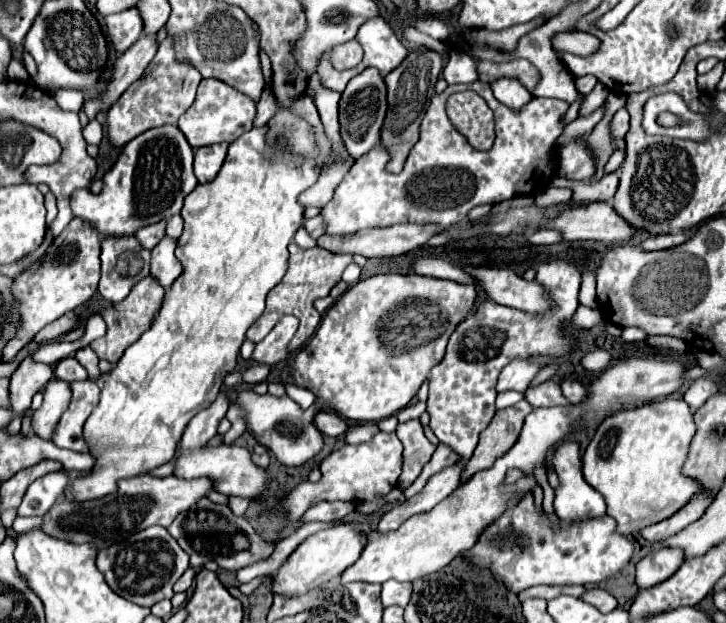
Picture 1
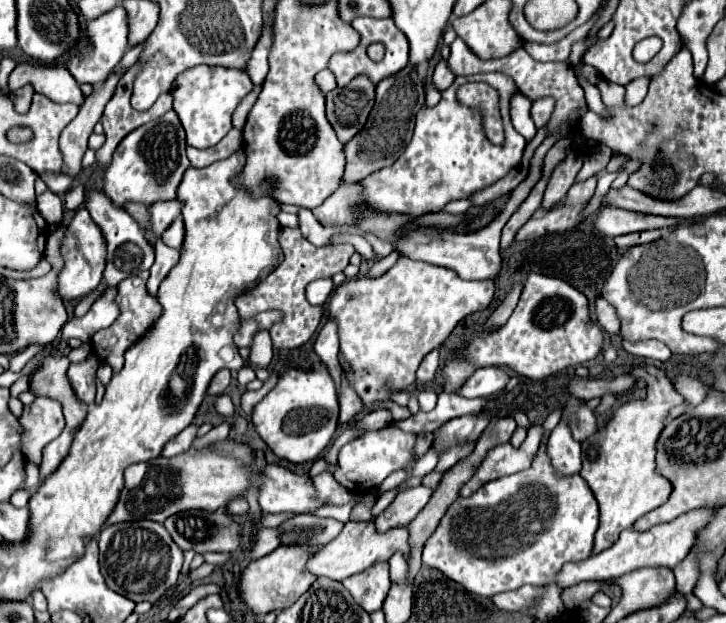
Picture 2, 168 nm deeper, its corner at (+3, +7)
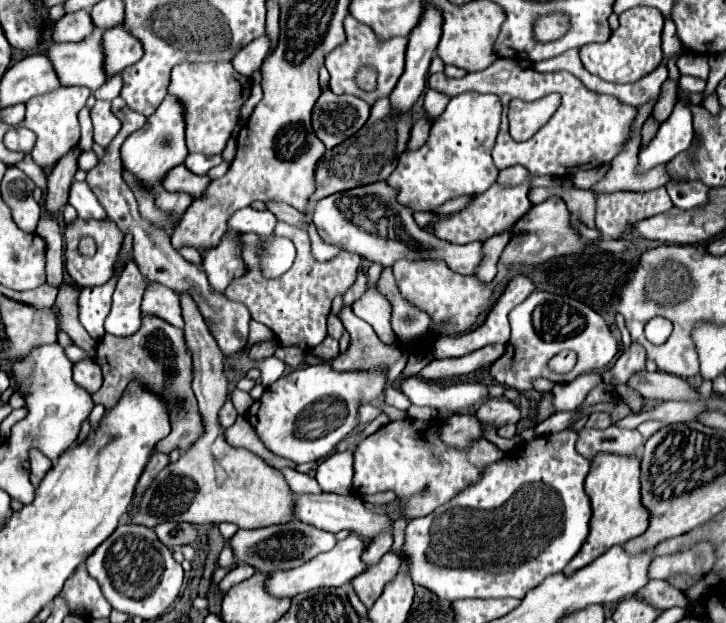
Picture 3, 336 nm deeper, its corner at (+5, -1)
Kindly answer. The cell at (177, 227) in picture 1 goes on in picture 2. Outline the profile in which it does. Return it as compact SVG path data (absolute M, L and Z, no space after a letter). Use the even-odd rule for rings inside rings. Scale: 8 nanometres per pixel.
M178 217L178 219L162 233L162 241L164 241L168 247L174 247L174 249L180 249L180 247L182 247L182 241L184 241L184 223L182 223L182 217Z

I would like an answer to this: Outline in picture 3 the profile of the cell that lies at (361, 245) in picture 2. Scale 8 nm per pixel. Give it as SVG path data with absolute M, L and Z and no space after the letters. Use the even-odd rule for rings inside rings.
M308 227L308 235L310 235L310 241L312 241L312 255L314 255L314 259L318 259L318 261L328 261L328 259L336 257L336 255L342 251L340 247L322 241L320 235L314 231L314 227Z

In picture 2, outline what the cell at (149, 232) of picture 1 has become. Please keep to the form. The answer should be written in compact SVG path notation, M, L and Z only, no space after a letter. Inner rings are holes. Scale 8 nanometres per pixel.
M170 199L166 203L154 203L154 207L150 207L150 215L152 215L152 231L156 235L162 235L176 217L180 217L182 213L182 203L178 199Z

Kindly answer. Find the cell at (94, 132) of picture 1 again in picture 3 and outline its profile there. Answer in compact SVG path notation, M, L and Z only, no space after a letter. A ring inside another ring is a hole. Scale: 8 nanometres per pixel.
M82 151L80 159L78 159L78 167L84 169L84 171L90 171L94 165L98 163L98 157L94 151Z

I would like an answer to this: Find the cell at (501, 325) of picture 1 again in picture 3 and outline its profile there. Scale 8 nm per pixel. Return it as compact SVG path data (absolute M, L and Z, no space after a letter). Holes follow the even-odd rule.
M534 291L510 313L510 327L512 335L510 341L506 343L506 351L500 359L496 359L490 365L490 374L504 387L518 391L532 389L532 383L540 377L550 379L554 383L568 383L582 373L606 367L618 353L618 343L612 337L606 321L596 311L592 311L590 307L572 297ZM560 351L574 351L578 355L574 369L564 375L554 373L548 367L552 355L558 355Z

